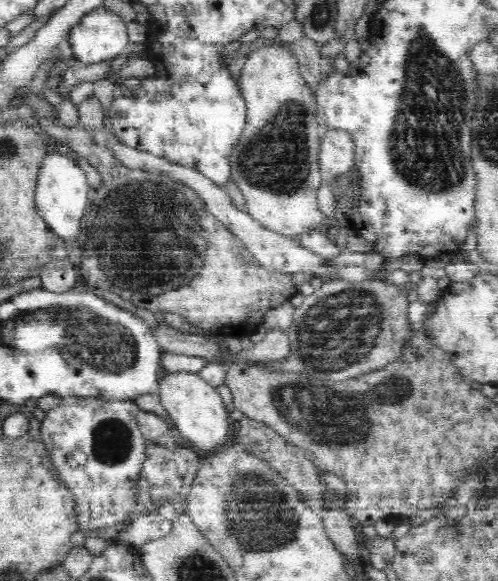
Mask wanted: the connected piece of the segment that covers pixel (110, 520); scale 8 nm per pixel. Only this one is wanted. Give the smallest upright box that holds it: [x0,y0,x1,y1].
[39,397,147,533]

